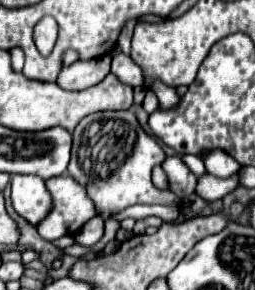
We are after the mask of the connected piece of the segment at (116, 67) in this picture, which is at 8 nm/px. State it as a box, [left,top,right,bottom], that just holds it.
[111,53,145,87]

